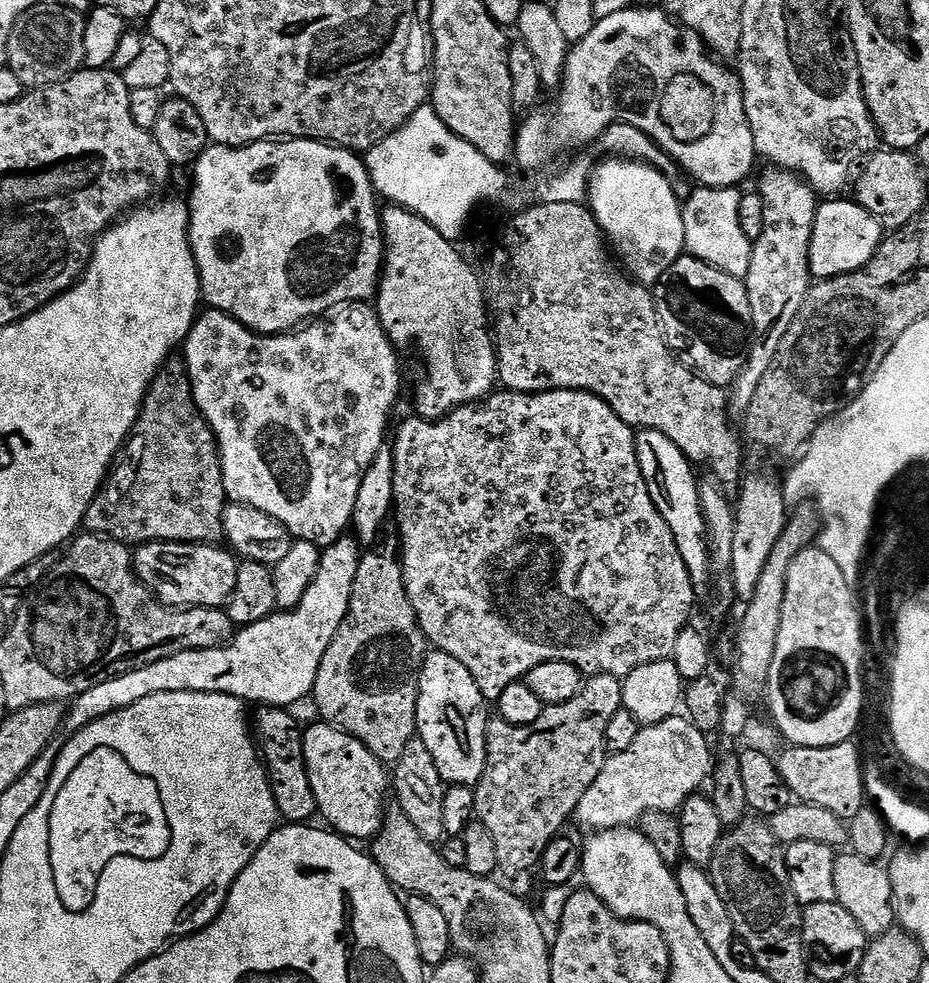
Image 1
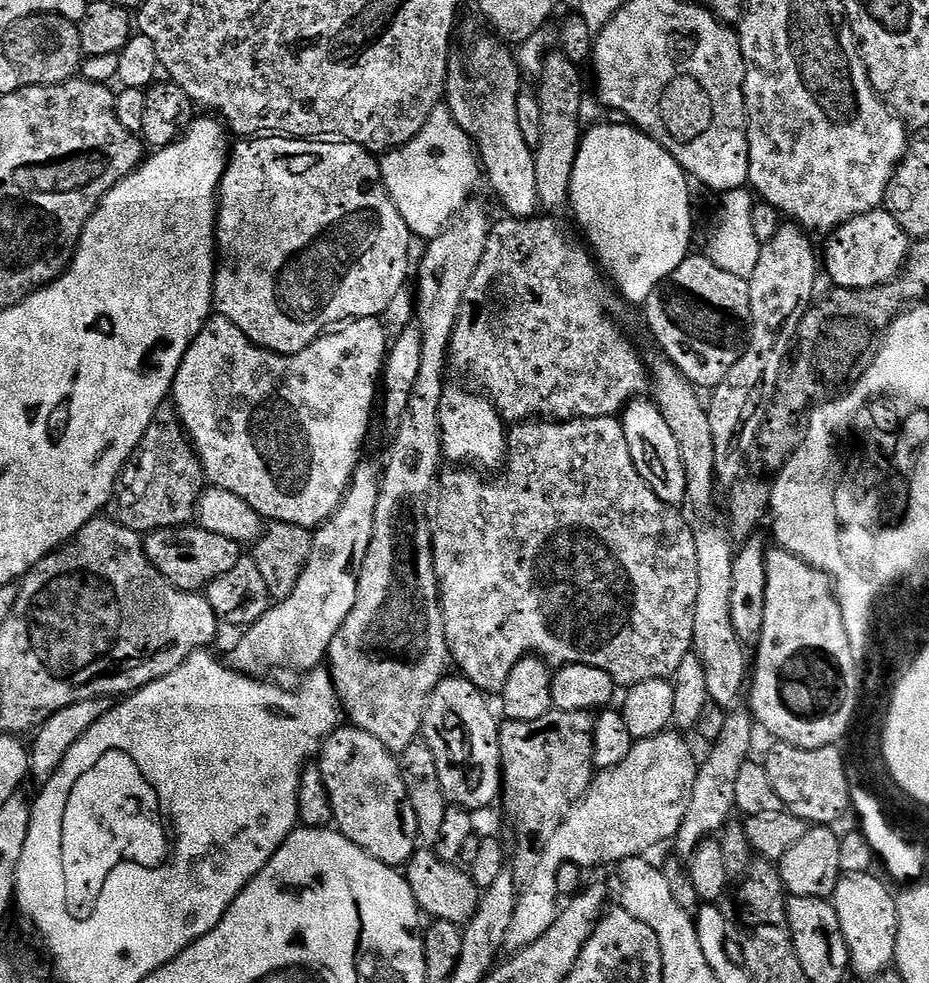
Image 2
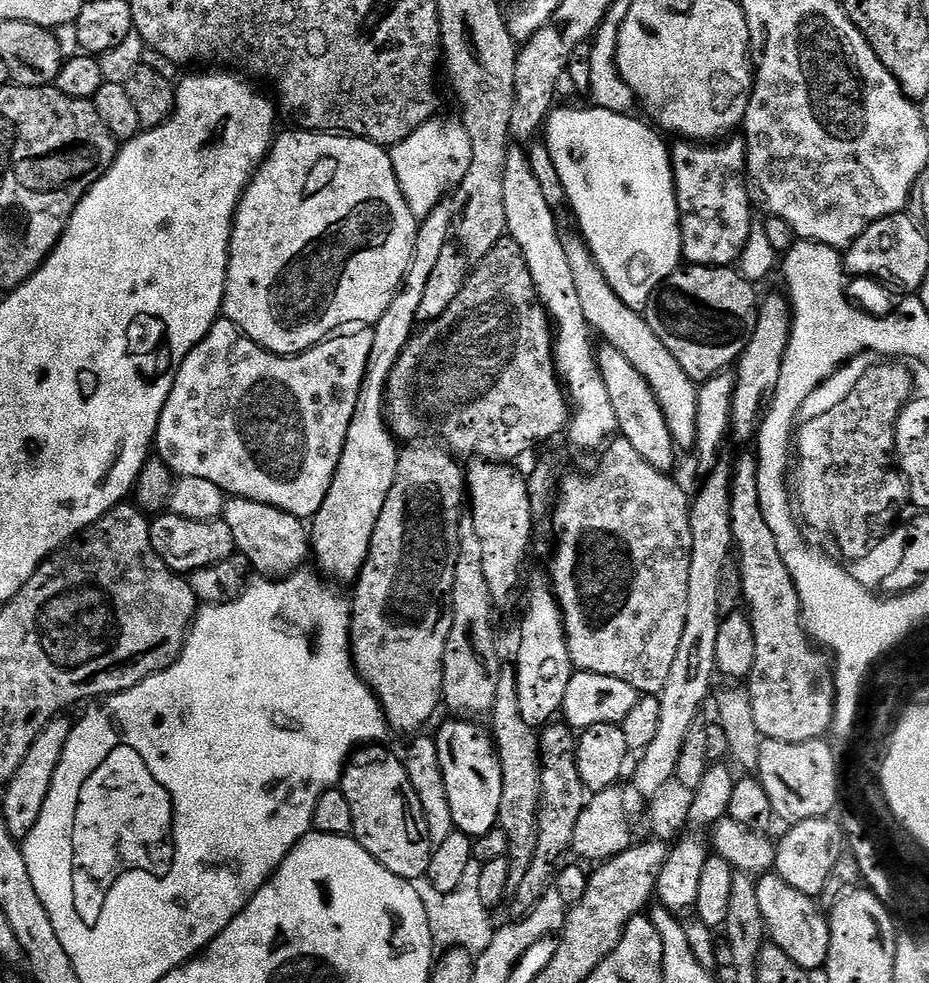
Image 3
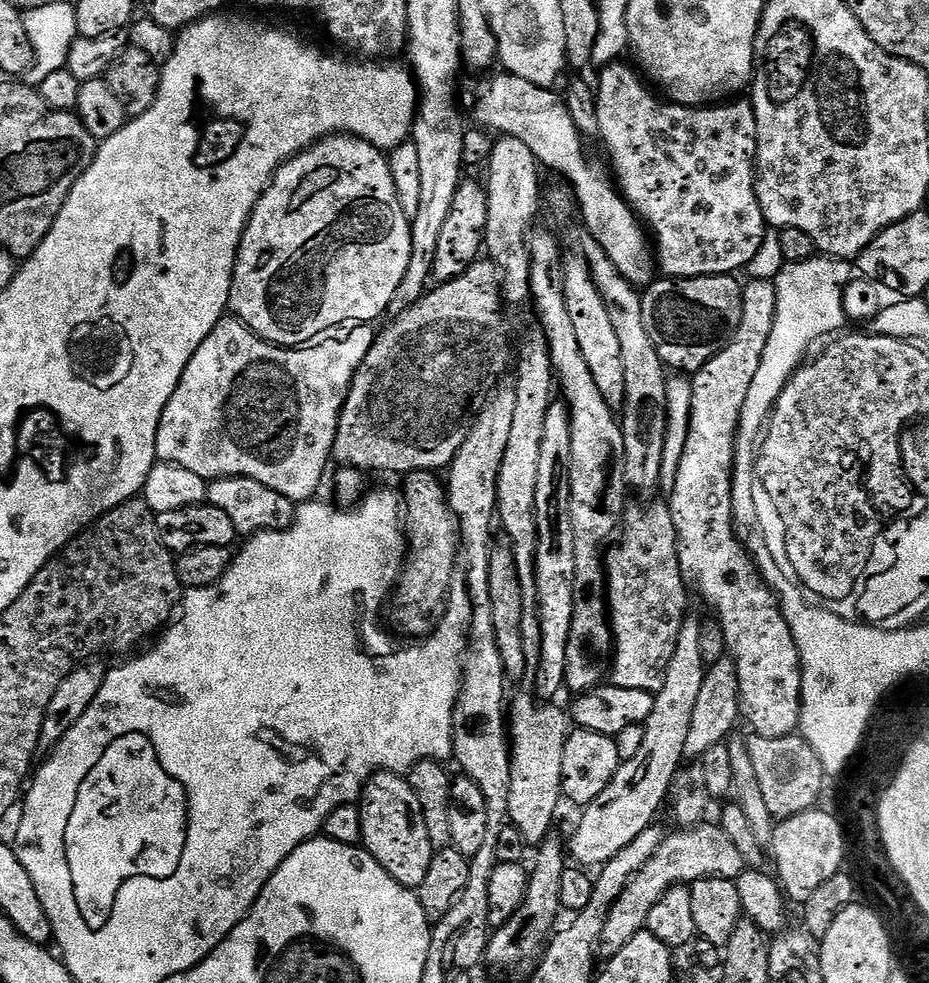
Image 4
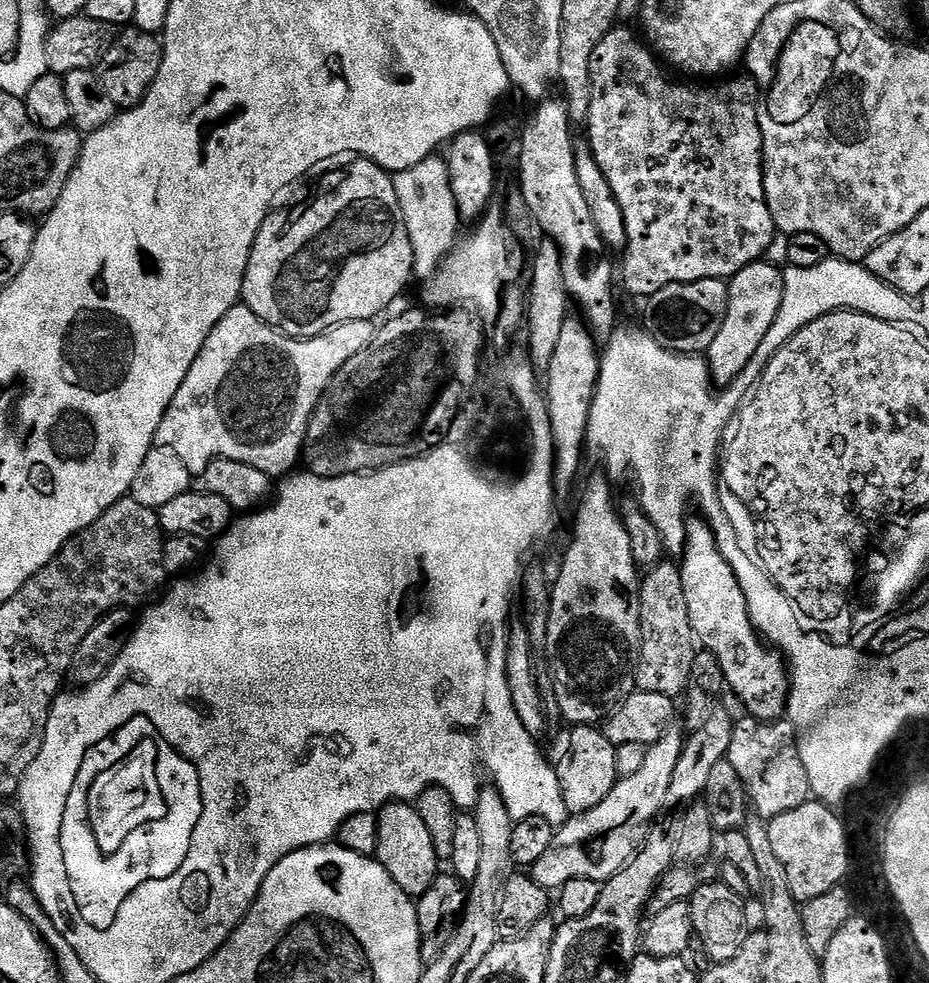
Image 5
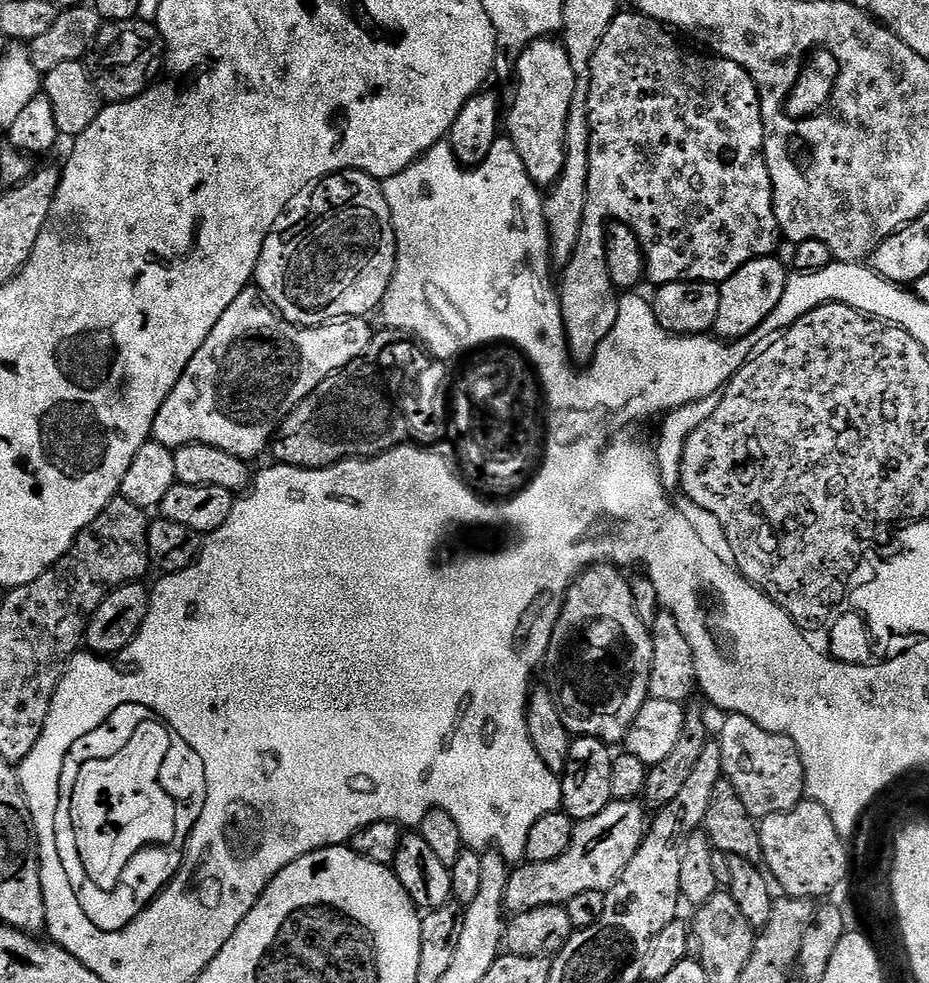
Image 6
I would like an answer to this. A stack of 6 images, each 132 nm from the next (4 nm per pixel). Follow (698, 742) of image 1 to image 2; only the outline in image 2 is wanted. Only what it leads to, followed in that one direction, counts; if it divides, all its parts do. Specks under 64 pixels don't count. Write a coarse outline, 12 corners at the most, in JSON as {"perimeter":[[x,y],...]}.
{"perimeter":[[675,730],[635,741],[530,869],[504,939],[515,954],[558,911],[556,875],[671,841],[698,756]]}

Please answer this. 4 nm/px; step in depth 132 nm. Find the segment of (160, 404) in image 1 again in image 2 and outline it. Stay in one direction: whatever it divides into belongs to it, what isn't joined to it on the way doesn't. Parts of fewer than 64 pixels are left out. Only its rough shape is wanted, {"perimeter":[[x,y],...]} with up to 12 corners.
{"perimeter":[[165,402],[122,473],[114,519],[141,534],[195,521],[206,477]]}

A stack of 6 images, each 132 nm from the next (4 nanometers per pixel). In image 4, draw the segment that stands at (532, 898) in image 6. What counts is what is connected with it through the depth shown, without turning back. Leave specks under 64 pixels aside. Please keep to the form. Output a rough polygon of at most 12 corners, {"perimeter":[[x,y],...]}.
{"perimeter":[[685,619],[642,747],[583,809],[577,865],[653,827],[685,763],[706,665]]}

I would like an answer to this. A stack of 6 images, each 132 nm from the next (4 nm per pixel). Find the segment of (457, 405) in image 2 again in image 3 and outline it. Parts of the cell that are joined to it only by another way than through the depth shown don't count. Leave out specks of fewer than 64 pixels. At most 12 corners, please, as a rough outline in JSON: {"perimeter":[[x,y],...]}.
{"perimeter":[[508,462],[466,468],[493,605],[508,604],[532,538],[528,481]]}

